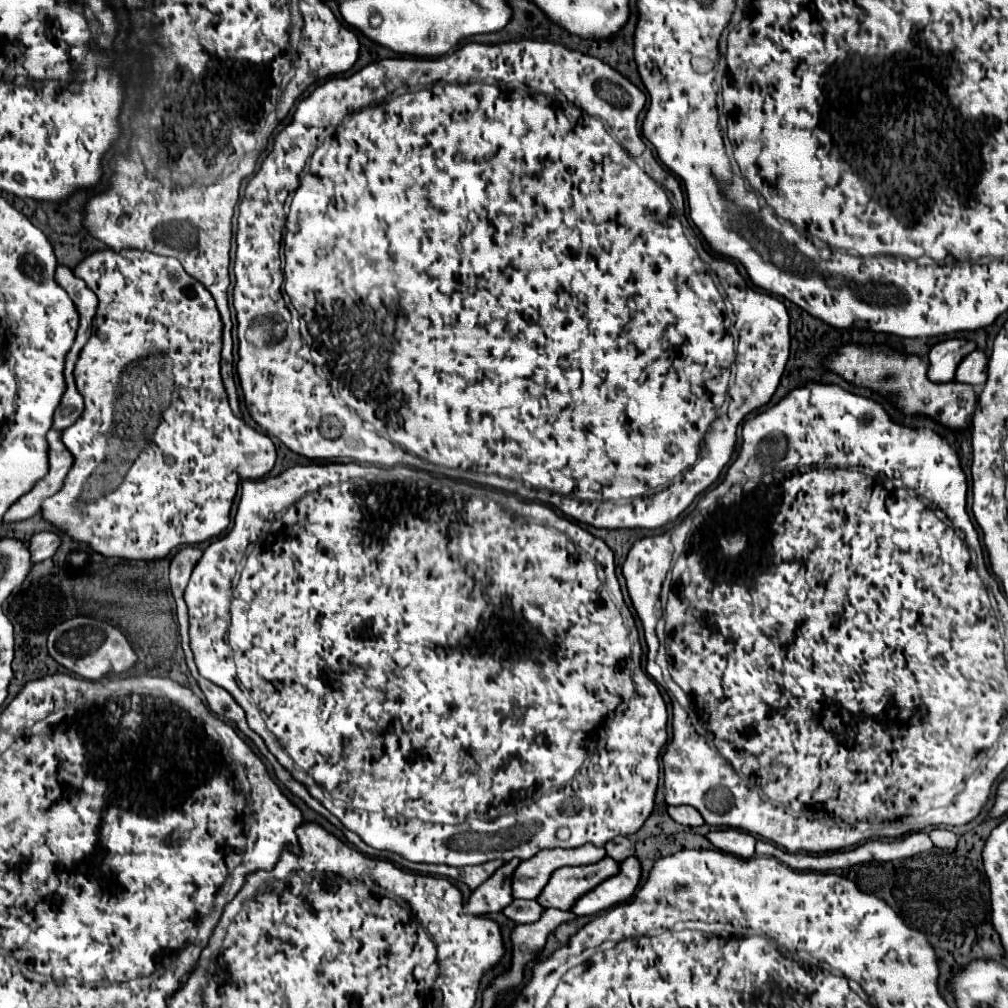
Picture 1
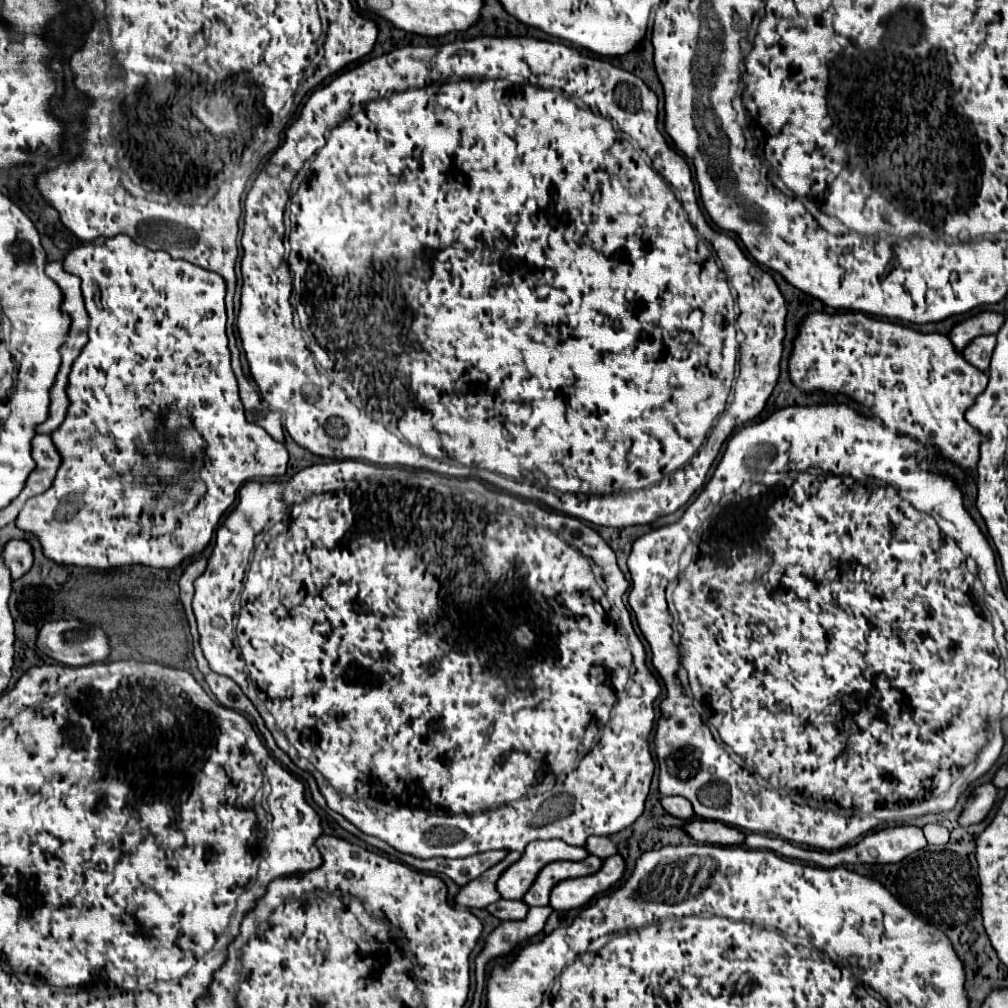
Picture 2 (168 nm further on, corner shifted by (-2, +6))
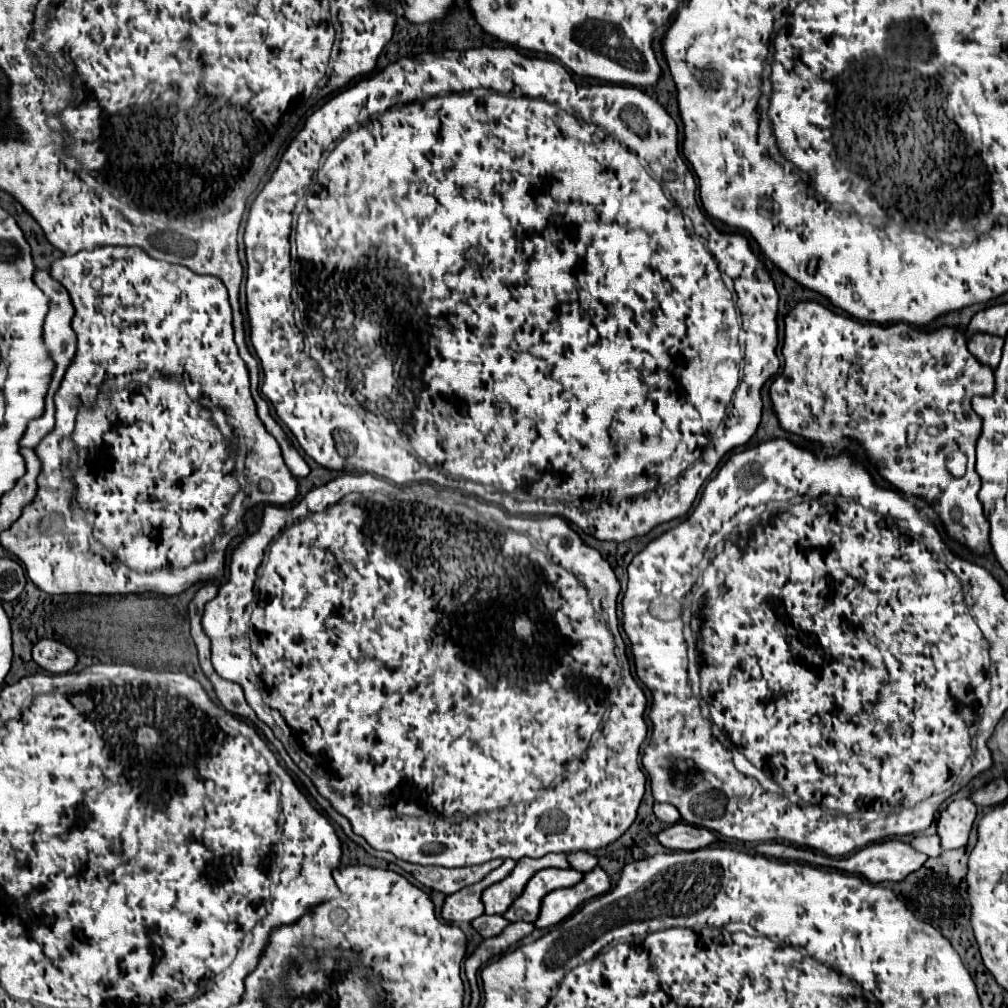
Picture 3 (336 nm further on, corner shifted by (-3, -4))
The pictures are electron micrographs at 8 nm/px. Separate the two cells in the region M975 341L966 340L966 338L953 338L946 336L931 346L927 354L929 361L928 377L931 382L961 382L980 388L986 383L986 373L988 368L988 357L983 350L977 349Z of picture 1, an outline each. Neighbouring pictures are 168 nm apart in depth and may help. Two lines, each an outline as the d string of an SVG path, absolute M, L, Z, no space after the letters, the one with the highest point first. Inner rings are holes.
M946 336L931 346L927 354L929 361L928 377L931 382L944 383L955 381L958 364L977 349L975 341L966 338Z
M974 350L958 364L955 381L972 385L975 388L982 387L986 383L988 359L983 350Z

